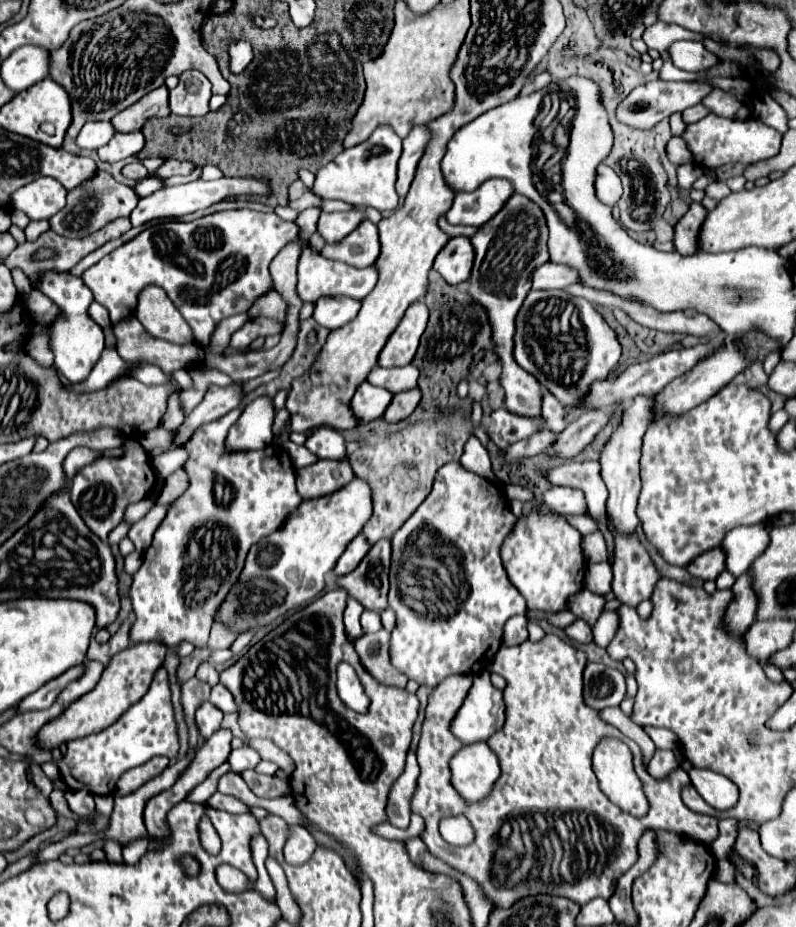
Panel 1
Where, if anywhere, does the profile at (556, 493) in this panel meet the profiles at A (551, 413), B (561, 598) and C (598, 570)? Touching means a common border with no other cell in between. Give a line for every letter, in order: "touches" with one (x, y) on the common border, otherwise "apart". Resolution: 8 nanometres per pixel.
A: apart
B: touches (554, 511)
C: apart

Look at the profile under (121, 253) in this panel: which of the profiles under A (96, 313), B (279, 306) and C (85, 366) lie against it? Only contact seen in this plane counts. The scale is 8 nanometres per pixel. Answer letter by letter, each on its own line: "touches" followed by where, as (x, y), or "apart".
A: touches (106, 309)
B: touches (258, 298)
C: touches (88, 287)

